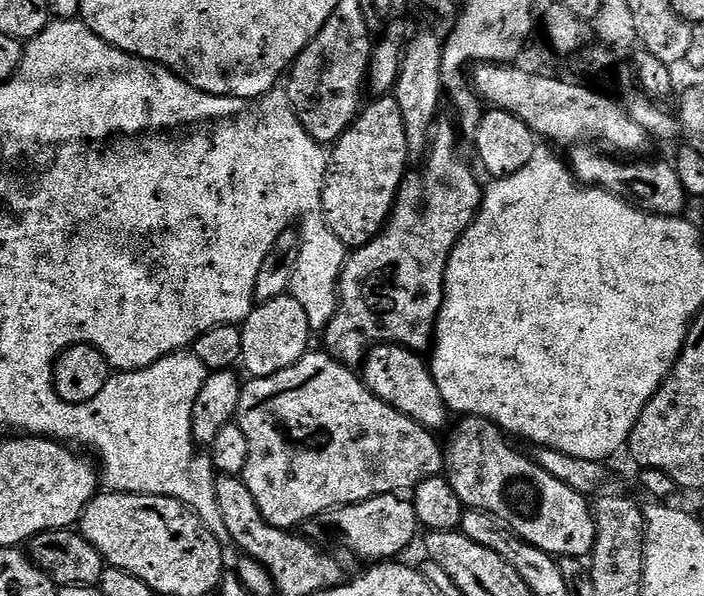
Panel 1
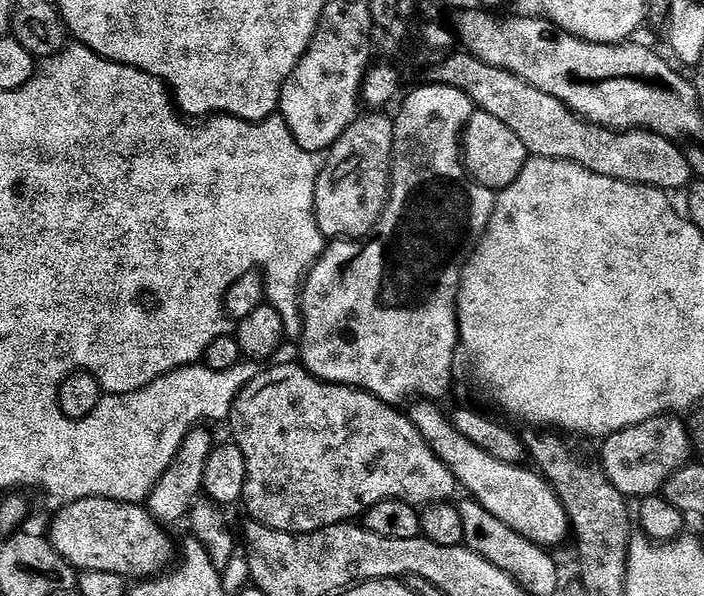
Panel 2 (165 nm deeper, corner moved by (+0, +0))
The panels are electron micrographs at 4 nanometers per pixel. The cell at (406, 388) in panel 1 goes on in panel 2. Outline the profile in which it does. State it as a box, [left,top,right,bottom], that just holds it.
[410,398,570,550]

